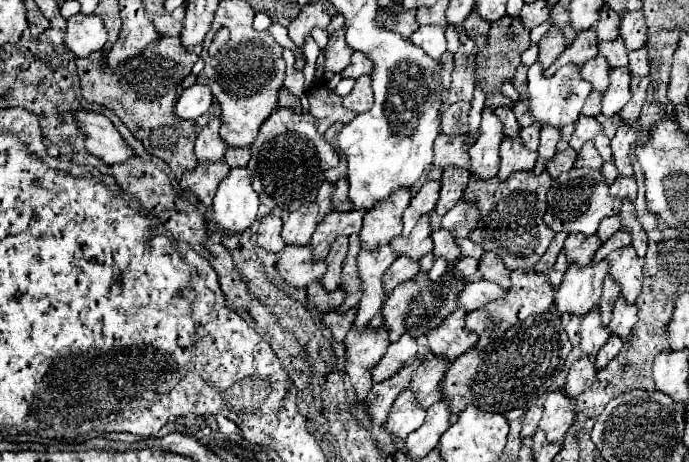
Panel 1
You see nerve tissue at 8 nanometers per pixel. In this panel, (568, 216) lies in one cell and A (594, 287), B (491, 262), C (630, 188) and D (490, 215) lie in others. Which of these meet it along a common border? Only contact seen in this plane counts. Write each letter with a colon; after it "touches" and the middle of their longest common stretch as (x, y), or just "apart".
A: apart
B: apart
C: touches (613, 195)
D: touches (546, 210)

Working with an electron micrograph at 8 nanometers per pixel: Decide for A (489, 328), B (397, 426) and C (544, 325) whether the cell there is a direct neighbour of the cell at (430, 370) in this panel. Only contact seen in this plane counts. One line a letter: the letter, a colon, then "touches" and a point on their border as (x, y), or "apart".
A: apart
B: touches (416, 398)
C: touches (443, 381)

